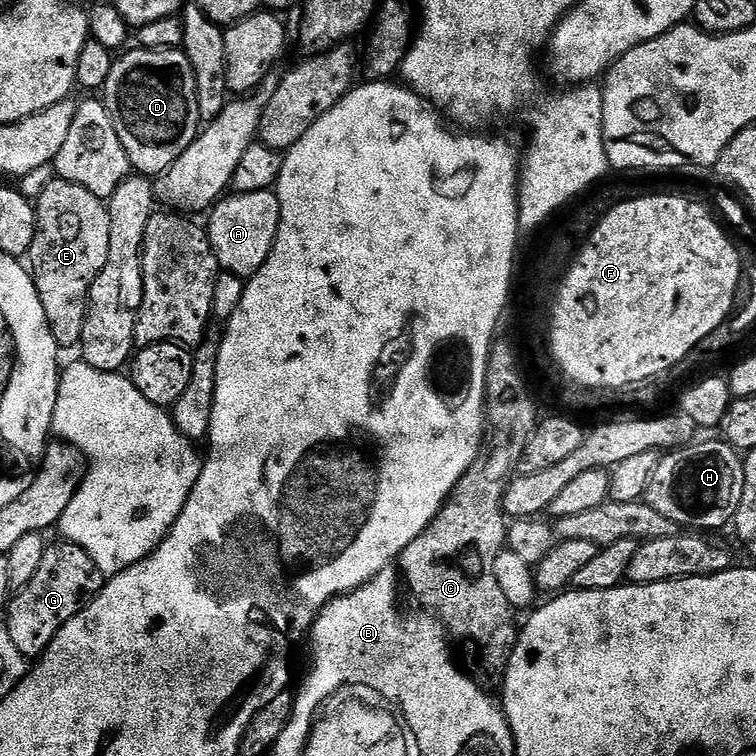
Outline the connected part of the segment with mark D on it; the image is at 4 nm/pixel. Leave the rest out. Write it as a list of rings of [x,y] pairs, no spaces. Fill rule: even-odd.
[[[179,47],[176,48],[136,48],[133,52],[125,51],[124,60],[117,59],[110,70],[110,78],[104,84],[102,89],[103,99],[106,101],[108,111],[112,113],[112,121],[118,130],[118,138],[122,138],[122,146],[130,158],[133,169],[137,173],[143,174],[149,178],[156,178],[168,171],[172,164],[178,162],[178,158],[186,149],[196,140],[202,131],[202,121],[198,114],[198,94],[196,93],[196,79],[194,70],[190,66],[190,58]]]

